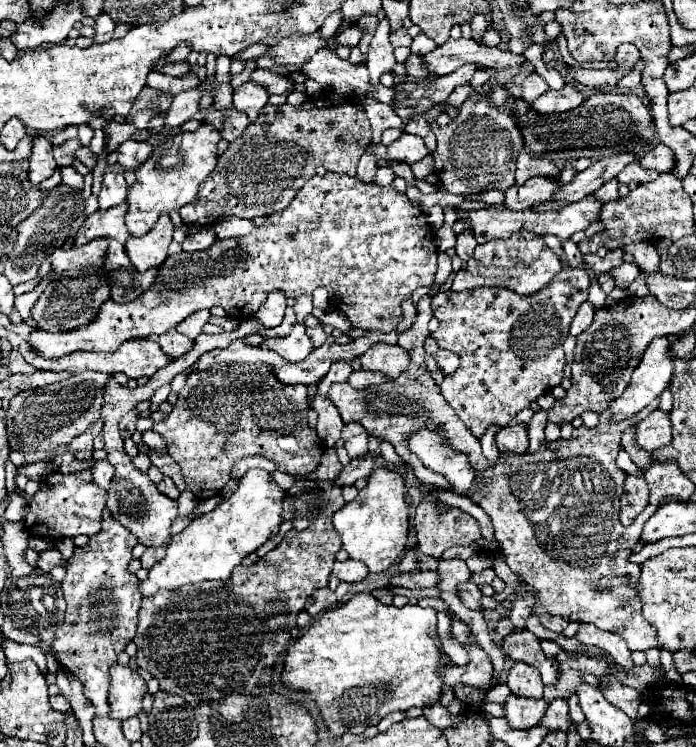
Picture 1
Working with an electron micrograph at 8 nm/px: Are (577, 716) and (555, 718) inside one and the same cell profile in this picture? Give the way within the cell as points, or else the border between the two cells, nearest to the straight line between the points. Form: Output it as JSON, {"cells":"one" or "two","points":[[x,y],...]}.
{"cells":"two","points":[[567,699],[569,714],[570,718],[572,719],[572,723]]}

